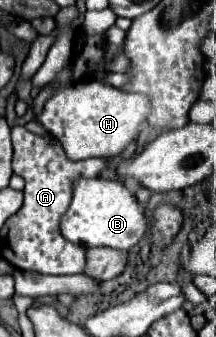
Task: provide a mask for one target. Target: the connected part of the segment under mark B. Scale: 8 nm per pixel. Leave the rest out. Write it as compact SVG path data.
M80 180L74 186L74 198L68 212L62 216L60 230L66 240L82 244L86 248L94 246L110 246L118 250L130 250L134 244L144 238L150 228L150 220L138 198L116 180Z

